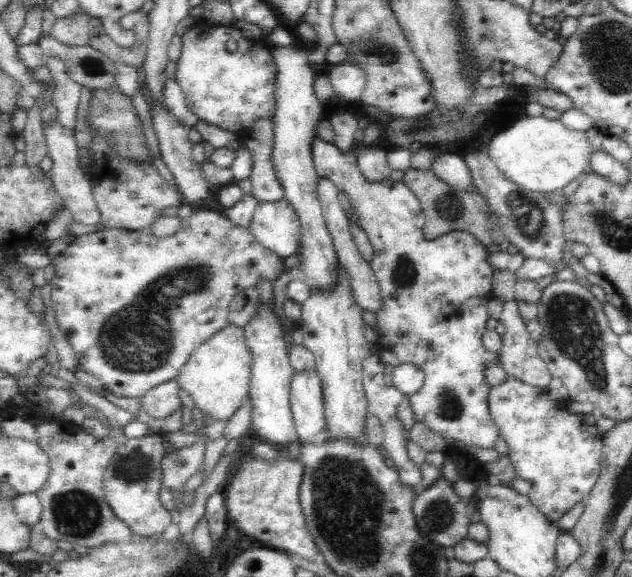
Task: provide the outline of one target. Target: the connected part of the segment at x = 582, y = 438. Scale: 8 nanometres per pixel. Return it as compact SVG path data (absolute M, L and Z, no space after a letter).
M508 374L502 382L491 386L487 403L491 419L499 428L499 436L508 444L509 459L517 476L532 483L530 502L555 523L577 502L584 502L601 473L603 435L598 427L585 423L581 415L562 410L558 402L549 398L548 388L542 389Z

